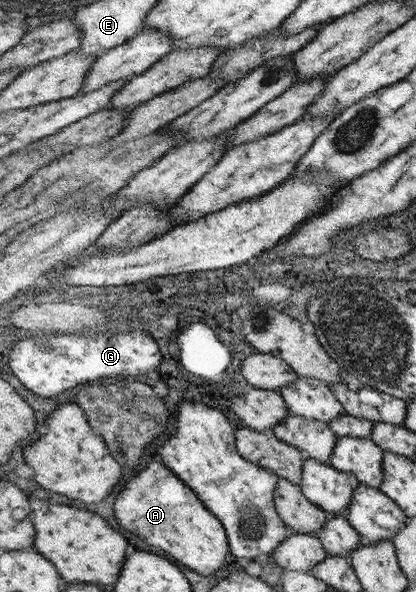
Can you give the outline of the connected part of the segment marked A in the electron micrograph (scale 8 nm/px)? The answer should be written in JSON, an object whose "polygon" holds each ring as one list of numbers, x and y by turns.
{"polygon":[[154,458,117,496,116,515,124,529,140,535,144,543,162,549,200,575,214,575,226,561,229,539,224,524,202,503,201,498,160,459]]}

